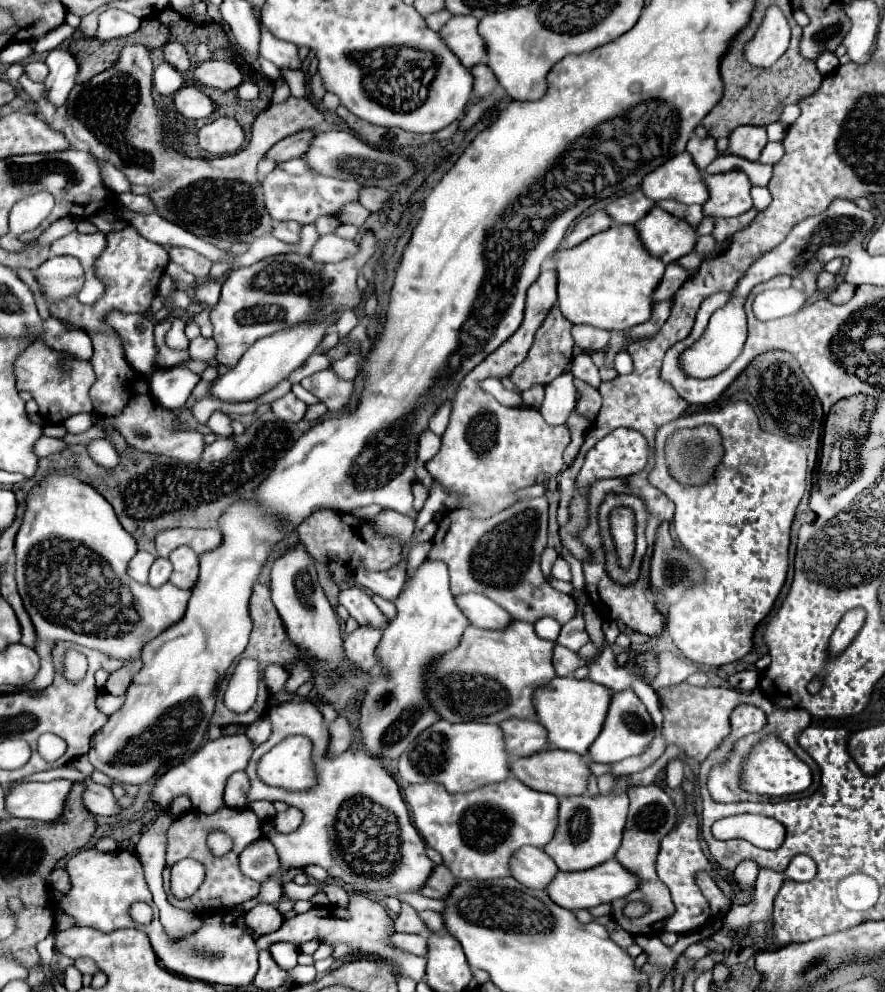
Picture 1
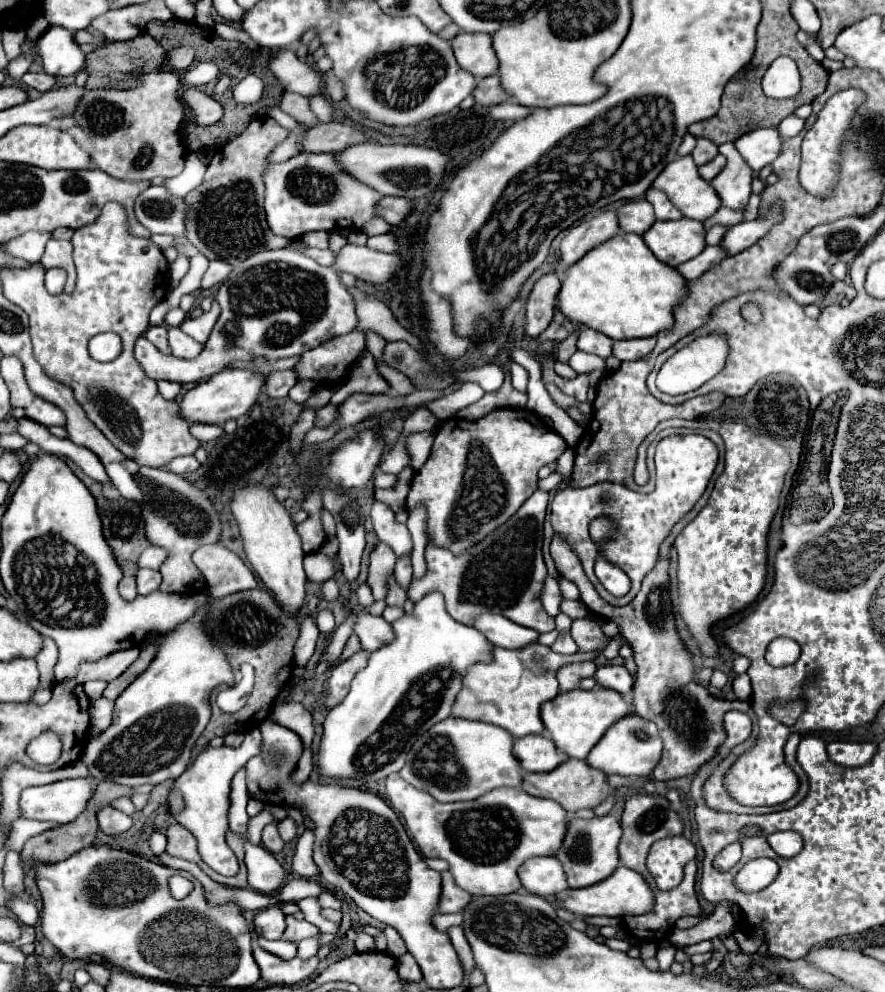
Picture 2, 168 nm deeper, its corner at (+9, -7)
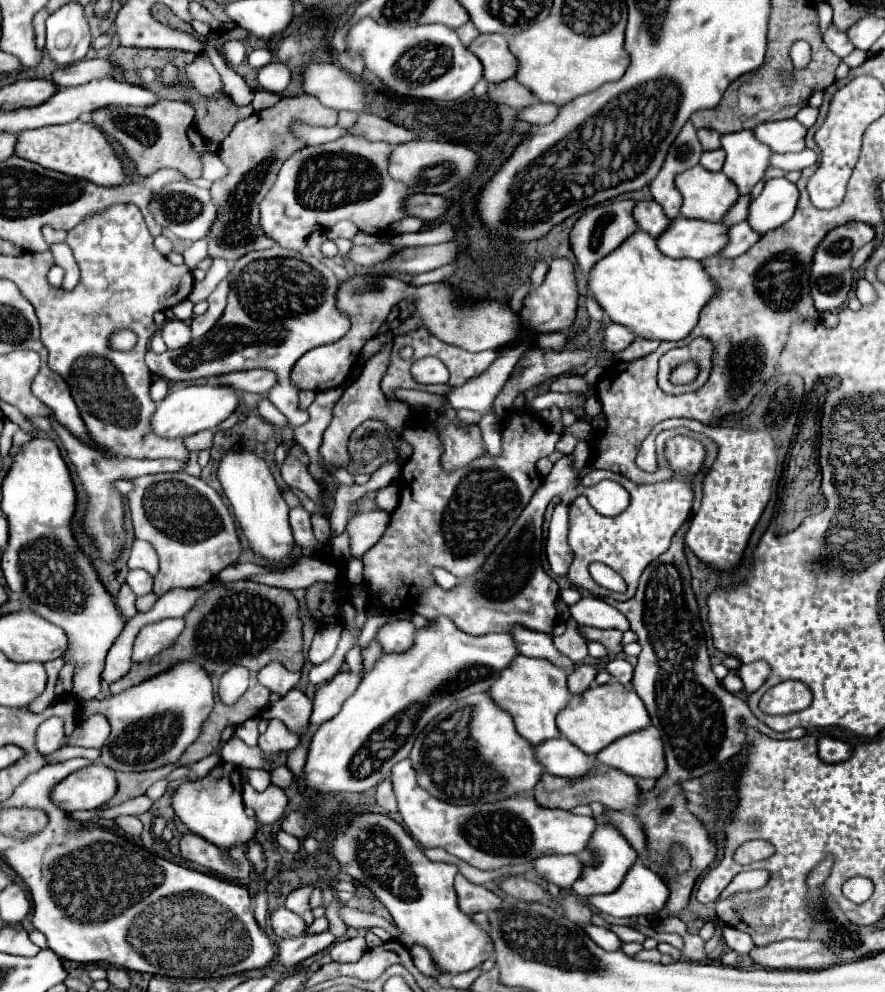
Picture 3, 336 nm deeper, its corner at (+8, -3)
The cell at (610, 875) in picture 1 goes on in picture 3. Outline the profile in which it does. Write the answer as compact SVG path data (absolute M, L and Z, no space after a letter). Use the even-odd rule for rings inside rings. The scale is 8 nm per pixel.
M637 863L633 865L623 883L609 895L593 895L593 897L587 897L587 905L597 909L599 913L605 913L605 915L611 915L611 917L639 917L639 915L655 915L663 909L665 901L669 897L669 891L667 891L667 885L661 881L661 877L657 873L653 873L649 867L645 867L643 863Z

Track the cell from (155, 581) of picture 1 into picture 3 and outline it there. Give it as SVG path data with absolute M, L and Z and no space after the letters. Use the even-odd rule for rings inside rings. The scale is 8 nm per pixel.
M135 569L135 571L129 571L127 585L137 595L145 595L145 593L151 593L153 591L153 577L149 573L145 573L143 569Z

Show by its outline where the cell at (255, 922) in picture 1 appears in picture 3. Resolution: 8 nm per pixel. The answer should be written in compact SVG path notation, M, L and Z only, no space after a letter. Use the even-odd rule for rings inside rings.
M279 907L271 913L269 917L271 927L275 931L275 935L279 935L281 939L287 937L299 937L305 931L303 921L299 921L299 917L295 917L295 913L291 913L287 907Z

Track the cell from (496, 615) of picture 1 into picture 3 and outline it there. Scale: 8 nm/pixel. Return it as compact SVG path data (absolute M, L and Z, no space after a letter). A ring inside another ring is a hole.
M515 625L509 633L513 635L513 641L515 641L517 651L521 655L527 655L527 657L543 657L543 659L547 657L549 661L553 661L555 665L559 665L559 667L563 667L567 671L575 667L573 661L569 661L567 657L563 657L563 655L557 653L557 649L553 647L551 635L539 633L539 631L531 631L531 629L523 629L519 625Z

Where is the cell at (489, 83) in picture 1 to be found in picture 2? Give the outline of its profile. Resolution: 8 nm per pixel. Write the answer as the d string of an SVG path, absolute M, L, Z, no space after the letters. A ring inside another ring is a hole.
M498 75L480 79L478 81L478 87L474 91L474 97L476 97L476 103L486 105L486 107L492 107L492 105L504 103L504 101L510 101L510 95L502 89Z

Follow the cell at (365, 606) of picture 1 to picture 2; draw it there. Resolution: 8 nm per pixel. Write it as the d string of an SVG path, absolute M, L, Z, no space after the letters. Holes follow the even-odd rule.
M362 611L358 615L358 621L354 625L354 633L360 637L362 647L366 651L380 649L382 645L388 645L394 639L394 629L384 617L374 617L368 611Z

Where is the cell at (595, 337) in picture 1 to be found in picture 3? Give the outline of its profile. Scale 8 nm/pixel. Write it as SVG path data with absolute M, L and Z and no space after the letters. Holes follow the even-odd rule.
M609 323L603 331L603 349L605 351L611 351L611 353L617 353L617 351L623 351L631 341L635 339L635 335L627 329L623 329L621 325L615 325L615 323Z

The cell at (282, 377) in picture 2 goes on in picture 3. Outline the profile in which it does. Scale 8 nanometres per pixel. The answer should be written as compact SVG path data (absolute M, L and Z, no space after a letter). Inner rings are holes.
M251 369L251 371L237 371L237 373L223 375L217 381L231 385L237 391L267 393L277 383L277 375L273 371L267 371L267 369Z

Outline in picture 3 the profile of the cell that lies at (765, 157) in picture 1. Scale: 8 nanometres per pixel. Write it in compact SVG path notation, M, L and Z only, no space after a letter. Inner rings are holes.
M771 179L765 183L761 195L751 203L747 223L759 235L787 223L797 207L799 191L787 179Z

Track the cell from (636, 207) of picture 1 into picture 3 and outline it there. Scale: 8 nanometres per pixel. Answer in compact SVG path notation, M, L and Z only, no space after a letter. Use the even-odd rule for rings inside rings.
M653 199L637 201L633 207L633 219L635 219L637 227L641 231L649 233L651 237L659 237L665 231L665 227L669 225L669 219L665 217L663 209Z

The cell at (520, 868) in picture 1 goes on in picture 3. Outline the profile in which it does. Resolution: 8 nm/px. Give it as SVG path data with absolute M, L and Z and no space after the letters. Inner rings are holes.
M543 855L533 865L541 881L555 883L559 889L569 889L581 875L581 865L575 855Z

